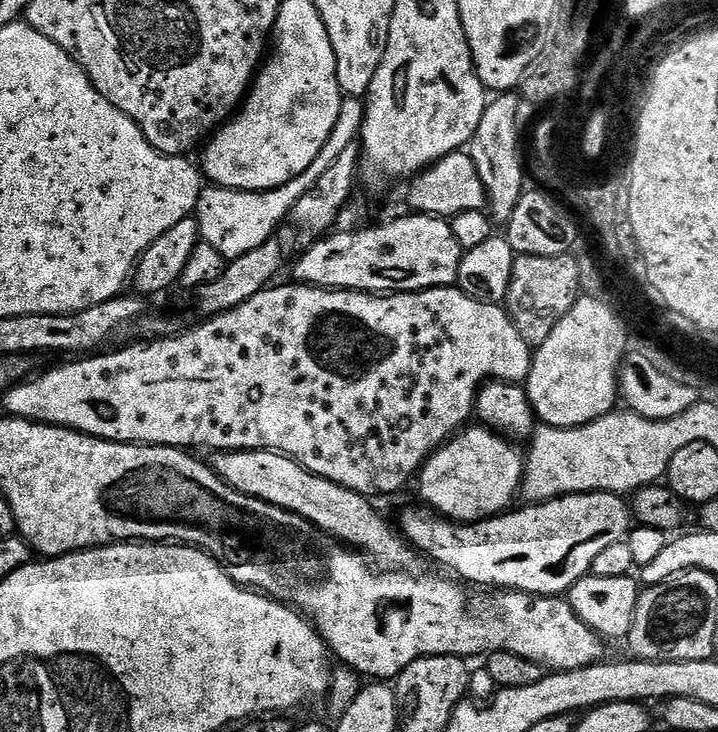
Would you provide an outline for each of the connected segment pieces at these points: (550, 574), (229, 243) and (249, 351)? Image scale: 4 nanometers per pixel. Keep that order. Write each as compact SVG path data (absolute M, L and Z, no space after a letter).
M579 492L573 496L559 496L557 500L548 500L545 504L528 504L517 512L501 512L499 516L475 520L473 524L460 524L445 516L437 516L427 507L415 507L404 512L402 535L419 555L421 552L437 560L442 567L453 572L449 572L453 577L469 585L489 584L492 590L525 592L531 596L563 597L582 577L591 573L599 552L614 546L614 542L625 542L634 524L629 501L615 492Z
M345 97L339 108L338 122L334 124L334 130L331 131L330 138L327 139L321 153L298 178L284 183L282 187L262 192L235 191L232 188L222 188L213 184L203 187L194 209L201 239L214 246L225 261L237 260L238 257L242 257L270 240L282 220L285 221L291 215L293 206L326 174L338 155L342 154L347 146L357 141L364 123L364 105L365 103L359 97Z
M287 283L269 286L263 292L254 294L250 302L242 302L242 306L234 310L205 319L197 328L192 328L181 336L173 334L152 338L147 341L149 344L132 344L129 348L118 349L117 352L88 354L83 358L73 359L76 360L73 364L60 364L41 376L36 374L21 380L3 393L3 411L18 420L53 424L55 428L70 428L84 436L119 444L155 444L162 448L185 450L212 448L213 453L282 452L290 459L297 460L306 470L338 486L346 486L346 490L377 498L376 496L388 496L391 492L400 492L407 484L409 487L413 483L414 477L429 456L473 419L476 396L489 380L504 380L507 384L523 385L532 369L533 345L528 344L522 334L518 334L518 328L514 326L508 309L503 304L478 302L478 298L470 298L461 288L449 286L427 288L421 292L373 294Z

